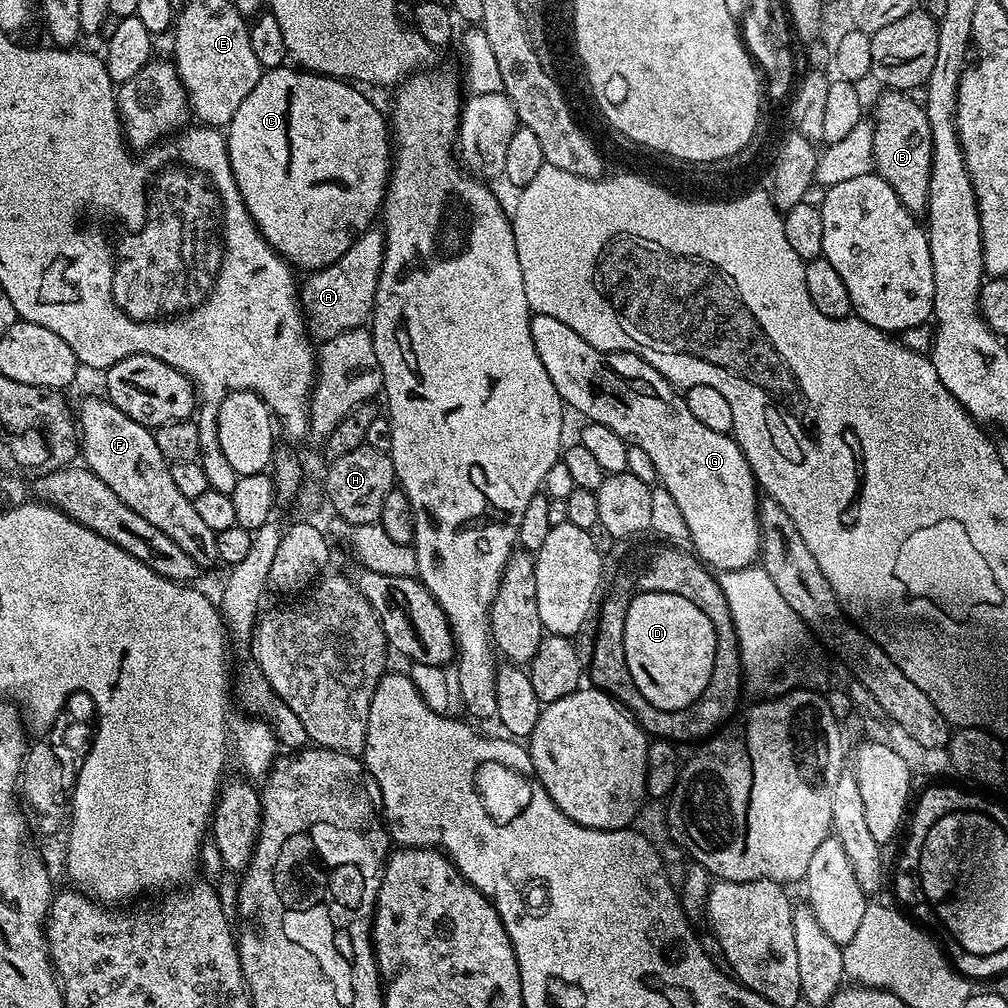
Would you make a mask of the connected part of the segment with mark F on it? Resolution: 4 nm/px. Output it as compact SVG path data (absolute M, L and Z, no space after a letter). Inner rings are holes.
M100 396L86 397L80 408L78 404L78 448L82 460L84 456L83 463L91 472L98 474L98 478L102 478L102 482L106 482L106 486L110 486L110 490L114 490L114 494L118 494L118 498L130 506L130 510L142 514L146 522L151 522L162 530L162 534L174 538L174 542L178 542L178 546L182 546L182 550L194 558L197 566L215 565L217 533L210 530L206 522L202 522L192 501L182 494L182 490L178 490L170 462L162 450L158 450L153 429L134 422L134 418L122 414L122 410L118 410L111 400Z

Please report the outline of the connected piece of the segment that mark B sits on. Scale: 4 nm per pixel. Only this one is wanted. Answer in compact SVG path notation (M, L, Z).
M898 90L882 92L876 104L874 119L874 160L877 175L889 182L899 200L915 216L923 215L928 209L929 180L932 173L933 140L929 118L923 105Z

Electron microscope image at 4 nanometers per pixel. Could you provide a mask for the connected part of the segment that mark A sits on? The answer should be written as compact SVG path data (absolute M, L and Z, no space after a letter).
M373 226L356 237L350 250L346 250L338 262L313 271L305 284L303 281L298 300L306 317L307 331L317 341L329 340L346 330L363 328L369 323L383 261L384 234L379 227Z

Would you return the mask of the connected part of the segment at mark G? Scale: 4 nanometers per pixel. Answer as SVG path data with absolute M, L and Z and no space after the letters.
M550 314L533 315L530 334L534 338L534 350L538 350L538 358L542 358L542 366L546 366L546 374L550 374L550 382L554 382L554 390L558 390L558 394L565 405L571 411L573 408L574 411L581 412L585 416L583 418L585 421L595 422L602 426L610 426L610 430L614 430L614 434L621 436L629 445L638 446L639 449L646 450L647 456L654 462L657 481L666 490L670 490L670 498L674 498L674 503L677 504L678 510L682 514L682 519L686 522L688 540L696 556L704 564L716 570L728 571L734 568L747 568L755 565L760 554L758 485L754 474L750 470L750 462L746 462L746 454L736 445L735 439L729 433L718 433L717 430L709 428L705 423L694 418L694 415L690 414L690 409L684 401L683 395L673 385L669 384L662 374L658 374L658 370L654 370L654 366L650 366L650 362L646 362L641 356L635 356L633 352L603 352L598 350L594 346L590 346L590 342L586 342L586 338L578 338L578 334L574 334L574 330L570 330L570 326L565 326L563 322L558 322L558 318L550 318Z

